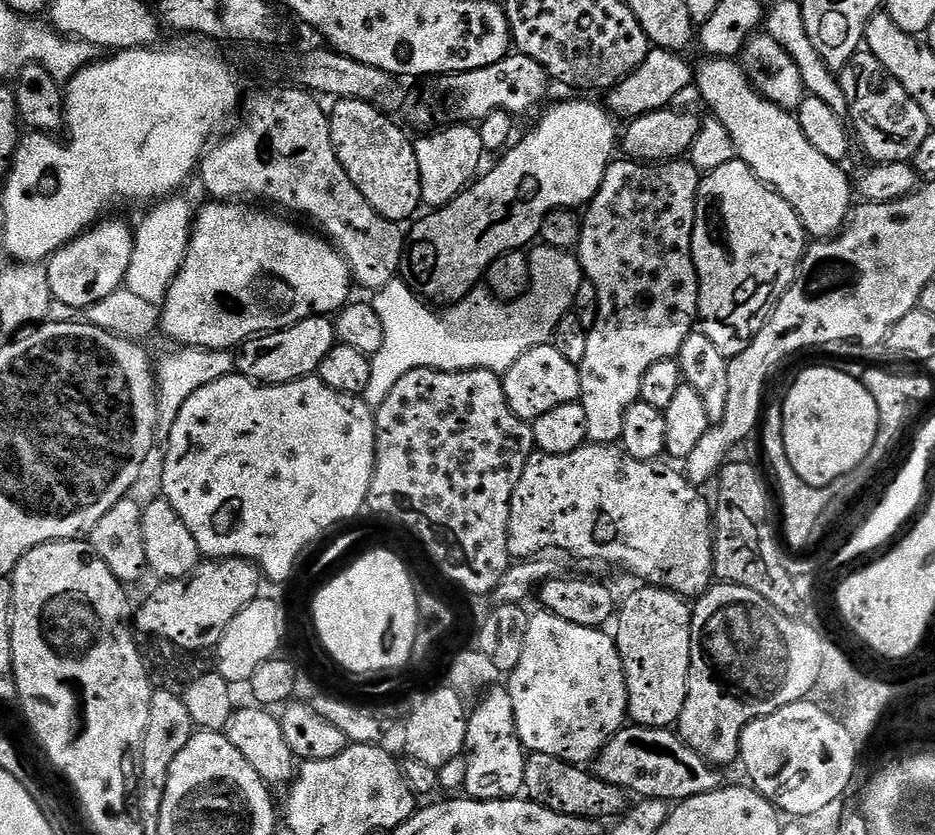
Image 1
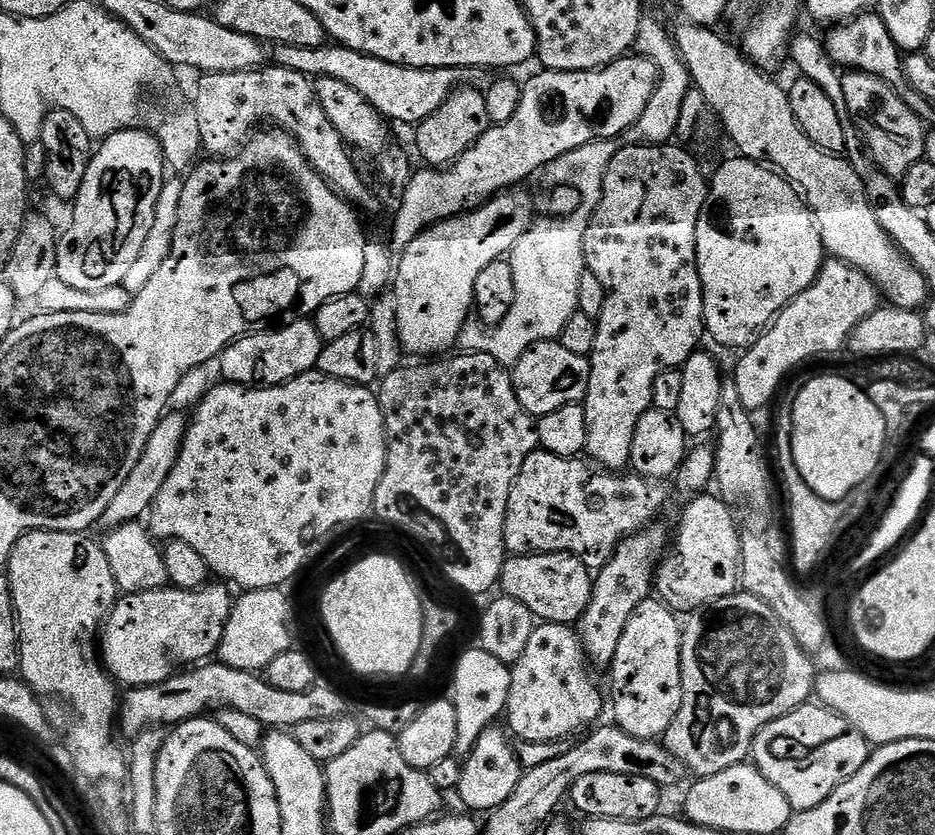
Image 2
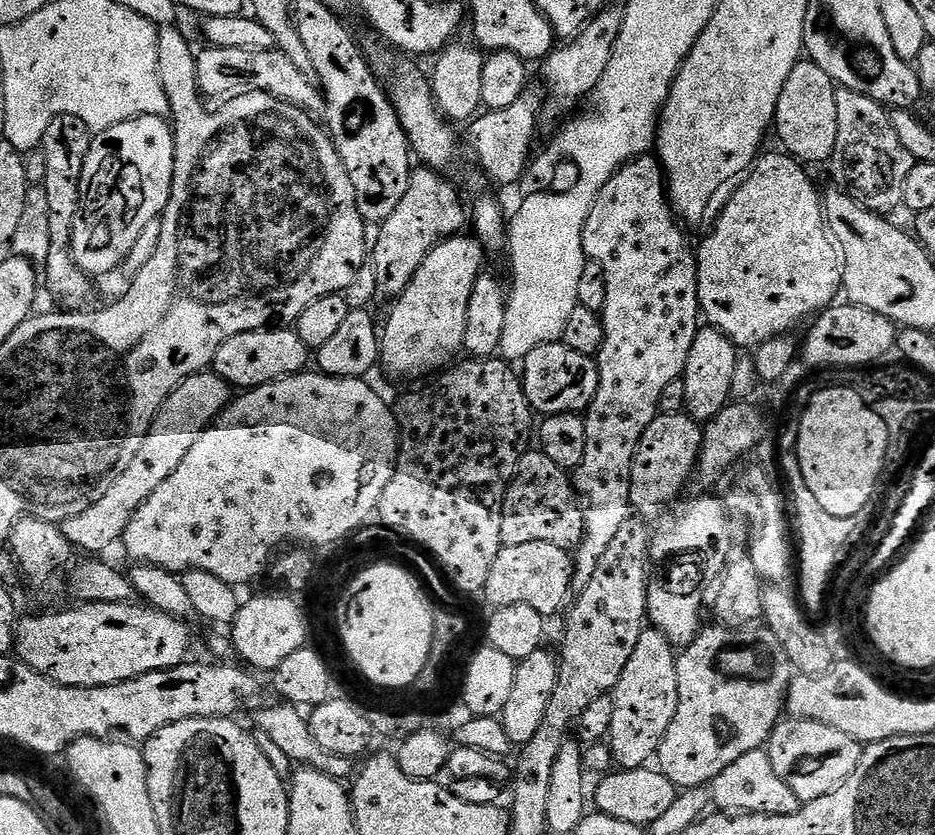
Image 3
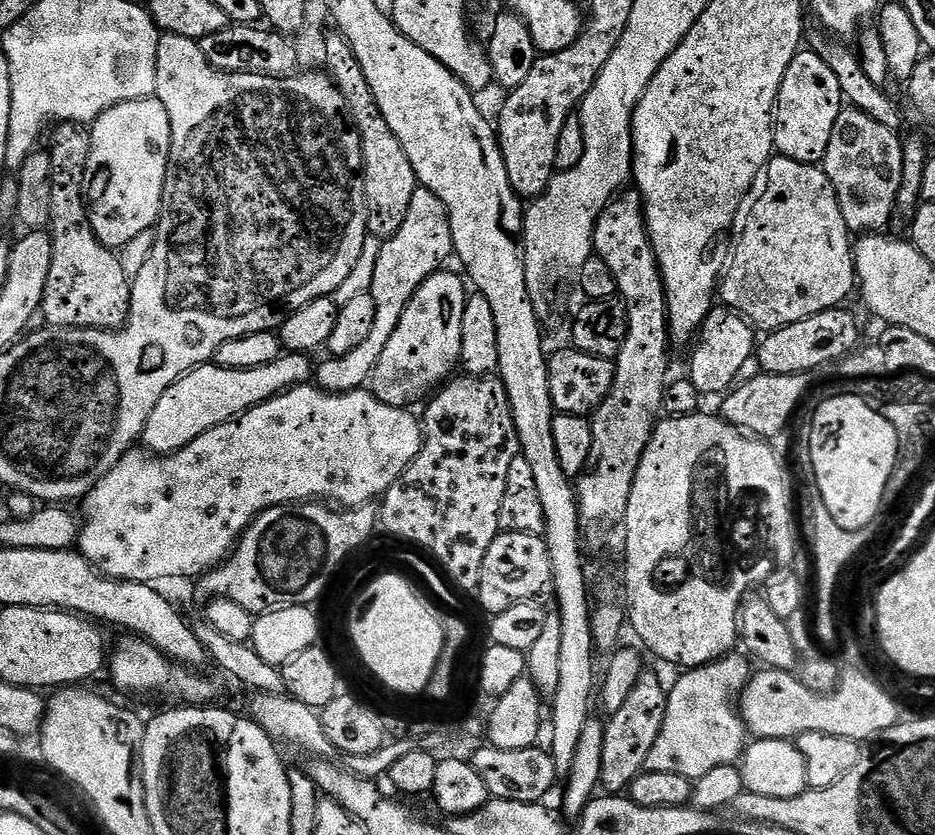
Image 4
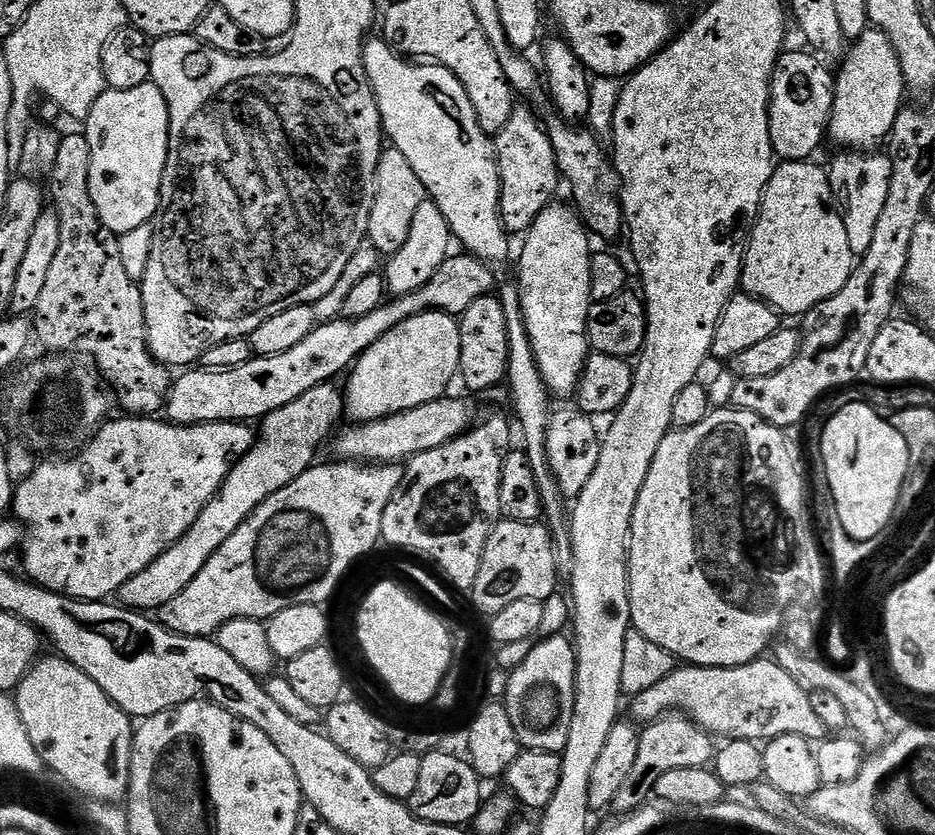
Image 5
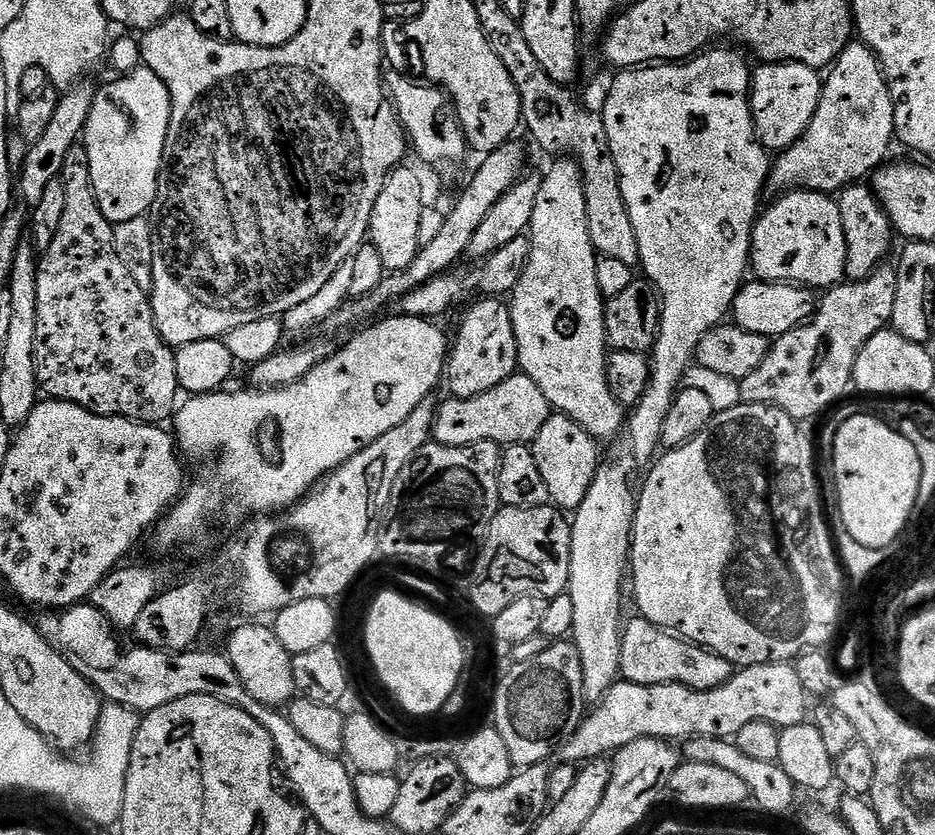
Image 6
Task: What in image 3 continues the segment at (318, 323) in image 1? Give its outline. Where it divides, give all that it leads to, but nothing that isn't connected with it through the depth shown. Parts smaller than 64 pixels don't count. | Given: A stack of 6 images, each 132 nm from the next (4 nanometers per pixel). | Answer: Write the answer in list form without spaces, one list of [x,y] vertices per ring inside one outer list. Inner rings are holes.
[[[269,326],[226,338],[226,342],[218,346],[210,368],[231,384],[233,389],[251,390],[275,380],[285,380],[287,376],[295,376],[305,371],[309,364],[310,349],[304,345],[297,332],[288,326]]]

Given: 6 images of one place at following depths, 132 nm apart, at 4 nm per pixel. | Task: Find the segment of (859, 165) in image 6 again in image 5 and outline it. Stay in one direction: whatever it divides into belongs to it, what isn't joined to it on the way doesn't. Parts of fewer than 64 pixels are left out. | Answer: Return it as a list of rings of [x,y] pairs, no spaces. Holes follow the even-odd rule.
[[[871,26],[851,41],[847,52],[848,57],[840,73],[837,71],[834,76],[836,93],[828,136],[844,150],[876,150],[892,135],[894,122],[906,104],[906,85],[900,59],[888,35]]]

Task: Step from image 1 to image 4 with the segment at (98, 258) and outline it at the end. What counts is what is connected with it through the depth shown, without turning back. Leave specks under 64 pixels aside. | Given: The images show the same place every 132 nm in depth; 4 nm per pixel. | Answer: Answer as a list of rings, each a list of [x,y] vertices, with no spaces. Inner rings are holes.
[[[131,100],[115,104],[110,110],[103,112],[95,124],[91,125],[91,130],[92,153],[88,159],[88,172],[84,176],[88,217],[94,234],[104,246],[119,250],[126,246],[126,242],[130,242],[130,238],[138,238],[142,230],[155,228],[164,210],[164,183],[172,137],[170,118],[161,100]]]

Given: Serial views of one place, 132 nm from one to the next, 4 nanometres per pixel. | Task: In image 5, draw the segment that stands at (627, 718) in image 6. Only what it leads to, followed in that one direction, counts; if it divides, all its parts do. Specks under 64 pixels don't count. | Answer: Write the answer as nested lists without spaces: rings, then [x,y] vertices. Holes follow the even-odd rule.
[[[761,658],[733,668],[698,668],[695,666],[678,666],[658,686],[650,686],[650,690],[642,690],[642,694],[631,697],[632,704],[631,719],[637,725],[647,726],[660,720],[663,716],[680,713],[693,720],[703,732],[711,734],[713,737],[730,740],[755,740],[757,742],[767,742],[785,736],[794,734],[801,736],[813,742],[820,742],[829,735],[826,726],[822,726],[818,714],[814,714],[814,706],[810,706],[810,695],[778,666],[775,660],[771,658]]]

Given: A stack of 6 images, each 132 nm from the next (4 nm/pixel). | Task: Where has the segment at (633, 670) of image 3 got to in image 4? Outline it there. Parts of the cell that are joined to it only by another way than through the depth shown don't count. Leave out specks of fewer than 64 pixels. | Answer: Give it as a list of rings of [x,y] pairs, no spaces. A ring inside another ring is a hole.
[[[645,670],[640,673],[630,698],[622,702],[622,708],[607,717],[602,742],[602,774],[599,783],[599,787],[605,793],[627,793],[634,778],[638,778],[644,771],[646,758],[650,755],[654,742],[658,742],[658,734],[662,730],[667,701],[666,684],[663,684],[651,670]]]

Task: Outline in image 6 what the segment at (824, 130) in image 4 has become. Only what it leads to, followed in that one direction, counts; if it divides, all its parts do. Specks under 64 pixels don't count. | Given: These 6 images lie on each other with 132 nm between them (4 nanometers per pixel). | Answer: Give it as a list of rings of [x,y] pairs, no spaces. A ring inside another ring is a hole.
[[[787,60],[785,64],[764,62],[759,67],[752,72],[748,101],[761,144],[769,153],[779,154],[794,146],[794,142],[798,142],[798,138],[806,134],[814,118],[814,110],[818,110],[822,76],[817,69],[799,64],[797,60]]]

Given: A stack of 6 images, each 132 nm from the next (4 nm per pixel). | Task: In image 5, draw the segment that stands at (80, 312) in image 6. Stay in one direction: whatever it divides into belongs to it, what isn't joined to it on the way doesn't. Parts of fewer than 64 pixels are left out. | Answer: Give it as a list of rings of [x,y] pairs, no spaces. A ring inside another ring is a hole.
[[[83,131],[61,135],[58,159],[50,177],[50,204],[56,209],[62,226],[62,242],[58,242],[58,255],[46,277],[46,286],[38,298],[34,313],[34,336],[52,354],[77,354],[93,356],[100,367],[99,375],[117,388],[116,400],[125,408],[125,413],[136,418],[148,418],[165,407],[168,392],[174,383],[169,365],[161,364],[148,350],[148,337],[144,326],[144,303],[140,284],[126,274],[122,266],[122,253],[118,251],[120,236],[111,232],[98,218],[98,210],[90,198],[90,162],[92,151]]]

